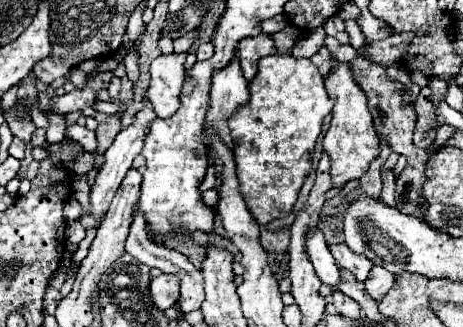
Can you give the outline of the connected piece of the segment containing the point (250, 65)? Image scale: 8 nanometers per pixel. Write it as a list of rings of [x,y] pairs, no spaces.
[[[257,35],[257,37],[243,39],[239,43],[239,55],[237,55],[243,77],[247,81],[251,81],[257,75],[259,59],[265,55],[273,55],[273,53],[275,53],[275,45],[273,45],[273,39],[269,35]]]

